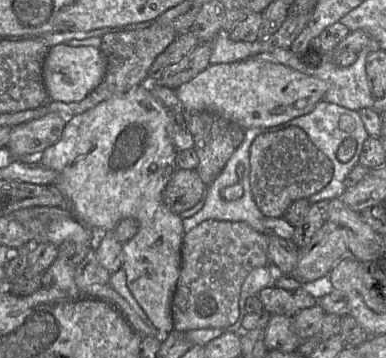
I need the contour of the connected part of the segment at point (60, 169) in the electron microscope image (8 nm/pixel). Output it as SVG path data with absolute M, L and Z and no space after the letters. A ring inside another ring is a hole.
M148 81L144 84L135 86L127 93L108 99L101 102L94 108L76 115L72 118L67 119L66 127L62 133L60 139L53 145L47 147L40 155L35 157L37 161L43 166L52 169L57 174L57 179L55 185L62 192L67 201L67 208L73 213L73 215L82 221L84 224L90 228L96 230L97 237L102 232L110 231L115 228L119 221L124 218L134 218L139 223L139 229L136 235L130 240L126 241L122 245L123 254L123 264L122 268L126 273L126 283L139 303L144 312L146 313L148 319L152 325L159 329L160 331L169 333L174 329L173 319L172 319L172 298L176 289L177 280L180 275L181 267L181 246L183 241L183 236L185 234L182 218L179 215L173 213L163 202L162 194L163 191L170 180L171 176L175 172L177 167L177 153L178 150L175 148L172 142L172 122L173 118L168 110L152 95L150 92L150 85Z

